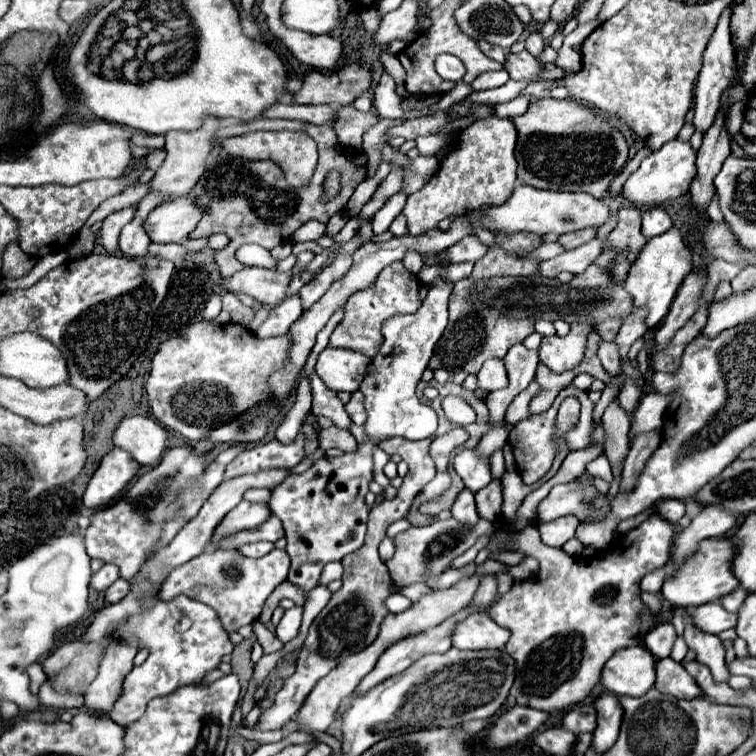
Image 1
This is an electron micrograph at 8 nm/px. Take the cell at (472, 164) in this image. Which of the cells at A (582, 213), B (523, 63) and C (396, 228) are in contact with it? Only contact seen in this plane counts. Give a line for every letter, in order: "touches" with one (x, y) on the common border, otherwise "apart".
A: touches (508, 197)
B: apart
C: touches (406, 221)

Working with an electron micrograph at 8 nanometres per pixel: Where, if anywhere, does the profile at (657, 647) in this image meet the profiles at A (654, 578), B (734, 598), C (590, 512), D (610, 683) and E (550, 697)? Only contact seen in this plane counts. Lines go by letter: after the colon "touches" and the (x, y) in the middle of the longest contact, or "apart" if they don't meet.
A: apart
B: apart
C: apart
D: touches (649, 650)
E: touches (649, 630)

